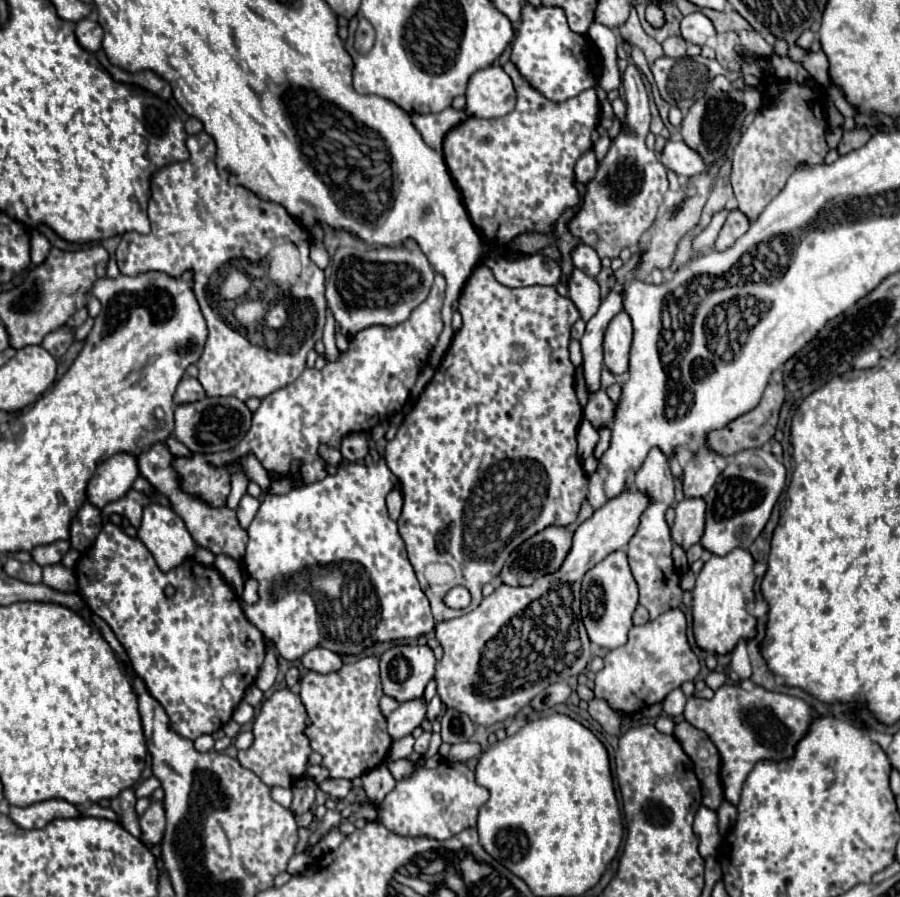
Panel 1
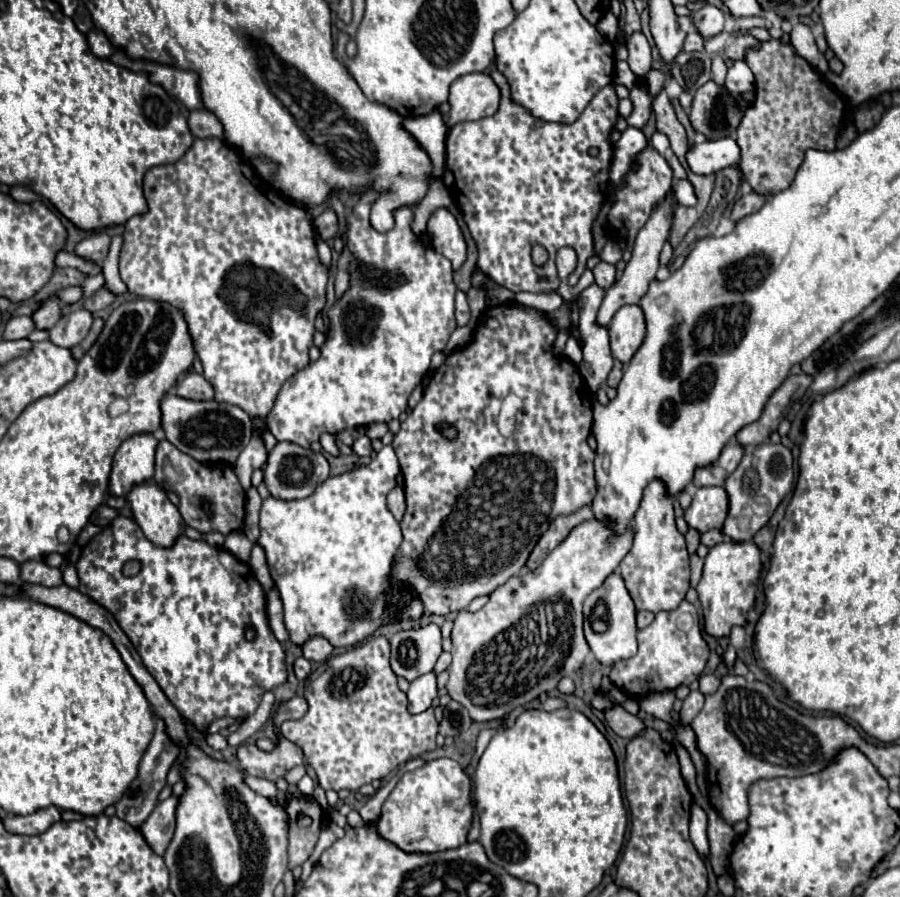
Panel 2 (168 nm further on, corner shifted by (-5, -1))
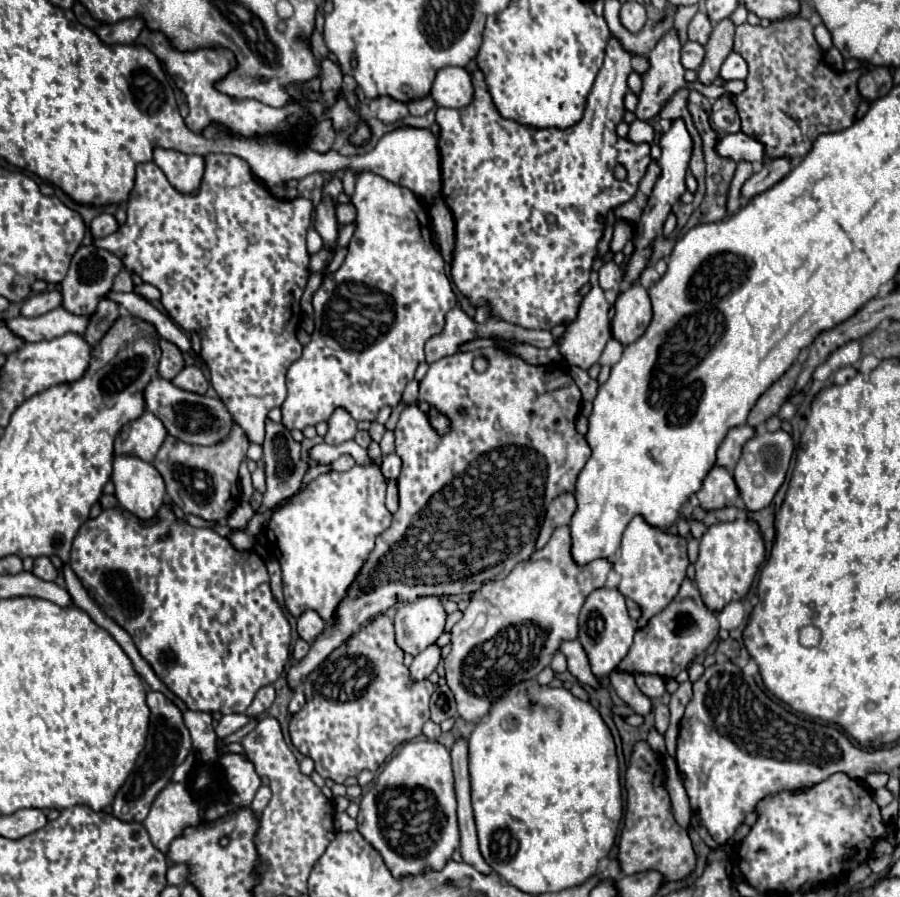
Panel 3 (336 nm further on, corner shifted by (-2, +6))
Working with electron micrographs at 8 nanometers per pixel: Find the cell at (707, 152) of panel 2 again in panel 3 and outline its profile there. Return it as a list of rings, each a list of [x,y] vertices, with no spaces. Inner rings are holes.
[[[744,132],[720,136],[716,150],[720,156],[732,158],[736,162],[740,162],[740,160],[762,162],[764,160],[764,146],[760,146],[760,142],[756,142],[756,138],[748,138]]]

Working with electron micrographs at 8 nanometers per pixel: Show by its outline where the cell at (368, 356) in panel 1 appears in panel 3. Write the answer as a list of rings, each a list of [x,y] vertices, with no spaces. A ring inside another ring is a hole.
[[[360,172],[358,180],[356,180],[356,190],[352,194],[352,204],[356,206],[358,210],[358,216],[356,216],[356,222],[358,222],[358,228],[350,240],[350,246],[348,246],[348,254],[346,254],[346,260],[344,264],[334,272],[334,274],[328,274],[324,276],[320,288],[314,292],[314,298],[312,298],[312,306],[314,306],[314,332],[310,336],[310,342],[304,346],[302,350],[302,356],[288,368],[288,376],[286,376],[286,384],[288,384],[288,398],[286,402],[282,404],[282,424],[292,430],[302,430],[304,426],[316,426],[318,422],[322,420],[328,420],[330,414],[342,406],[346,408],[354,420],[376,420],[378,416],[378,410],[382,406],[396,406],[402,398],[402,392],[404,392],[404,386],[414,380],[414,372],[416,372],[416,366],[420,362],[424,362],[424,344],[428,338],[436,336],[442,332],[444,328],[444,316],[448,310],[452,310],[456,306],[456,296],[454,296],[454,290],[452,290],[452,284],[450,280],[446,278],[444,274],[444,258],[442,254],[436,250],[434,242],[432,242],[432,228],[430,228],[430,218],[424,210],[424,206],[420,204],[420,200],[410,192],[410,190],[404,190],[404,186],[396,186],[392,182],[388,182],[386,178],[380,178],[380,176],[372,176],[370,172]]]

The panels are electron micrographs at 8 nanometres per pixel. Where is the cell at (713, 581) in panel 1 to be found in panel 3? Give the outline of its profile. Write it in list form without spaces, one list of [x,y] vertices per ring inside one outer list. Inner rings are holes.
[[[734,520],[734,522],[718,522],[708,526],[704,536],[700,538],[700,552],[696,560],[696,586],[704,596],[704,604],[718,612],[732,600],[742,600],[766,558],[764,540],[760,536],[760,528],[754,520]]]

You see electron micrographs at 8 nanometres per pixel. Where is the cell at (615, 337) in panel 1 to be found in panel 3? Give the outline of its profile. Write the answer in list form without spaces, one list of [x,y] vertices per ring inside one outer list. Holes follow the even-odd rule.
[[[634,282],[626,292],[622,292],[616,298],[612,334],[624,346],[628,346],[644,334],[650,320],[652,320],[652,306],[648,290],[640,282]]]

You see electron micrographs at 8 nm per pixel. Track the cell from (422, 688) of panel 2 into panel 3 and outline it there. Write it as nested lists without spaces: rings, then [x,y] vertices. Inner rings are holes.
[[[432,644],[432,646],[428,646],[428,648],[424,648],[416,658],[414,658],[414,662],[412,662],[412,666],[410,666],[410,674],[412,674],[412,678],[414,680],[424,680],[424,678],[428,678],[434,670],[436,670],[436,666],[438,666],[438,662],[440,662],[440,646],[438,644]]]

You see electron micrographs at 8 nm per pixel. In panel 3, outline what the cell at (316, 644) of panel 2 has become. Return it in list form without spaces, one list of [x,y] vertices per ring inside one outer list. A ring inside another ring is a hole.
[[[306,610],[300,618],[298,618],[298,634],[300,638],[304,638],[306,642],[314,642],[314,638],[326,628],[324,620],[314,612],[314,610]]]

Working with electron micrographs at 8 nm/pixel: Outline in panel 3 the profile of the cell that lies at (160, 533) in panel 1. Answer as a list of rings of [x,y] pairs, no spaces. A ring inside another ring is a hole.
[[[114,456],[112,482],[120,506],[138,518],[152,518],[164,502],[166,488],[160,472],[138,456]]]

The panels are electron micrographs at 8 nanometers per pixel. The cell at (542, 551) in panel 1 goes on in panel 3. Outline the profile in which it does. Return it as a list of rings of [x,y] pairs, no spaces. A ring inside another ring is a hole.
[[[560,494],[558,498],[554,498],[548,506],[548,512],[546,512],[546,518],[544,518],[536,548],[544,548],[546,542],[550,540],[552,530],[558,528],[558,526],[566,526],[570,522],[574,510],[576,510],[576,500],[574,500],[572,494]]]

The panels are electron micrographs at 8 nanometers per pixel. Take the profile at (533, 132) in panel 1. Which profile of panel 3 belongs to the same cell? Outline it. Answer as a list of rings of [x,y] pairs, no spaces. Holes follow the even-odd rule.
[[[610,36],[608,38],[608,46],[606,46],[606,58],[604,58],[604,66],[600,68],[600,74],[596,76],[596,82],[592,86],[592,92],[588,96],[588,104],[586,104],[586,116],[582,116],[582,120],[578,124],[574,124],[572,128],[566,130],[556,130],[556,128],[546,128],[546,130],[536,130],[536,128],[528,128],[522,124],[516,124],[512,120],[504,120],[494,104],[490,102],[490,92],[484,84],[484,74],[478,68],[470,68],[472,74],[472,86],[474,86],[474,96],[472,102],[464,108],[438,108],[436,110],[436,122],[440,126],[440,136],[438,136],[438,148],[440,148],[440,158],[442,158],[442,198],[448,204],[448,208],[452,210],[454,222],[456,222],[456,242],[454,242],[454,258],[452,258],[452,282],[458,288],[458,292],[462,296],[466,296],[466,300],[480,308],[480,306],[488,306],[490,308],[490,318],[502,318],[510,324],[522,326],[522,328],[536,328],[536,330],[552,330],[558,324],[572,324],[576,320],[578,314],[578,306],[582,302],[582,296],[578,294],[580,288],[584,284],[588,284],[590,280],[590,272],[592,272],[592,264],[594,258],[598,254],[598,242],[604,236],[604,224],[600,222],[600,218],[606,218],[606,214],[610,210],[614,210],[616,206],[622,206],[624,202],[630,202],[638,190],[638,182],[642,180],[642,176],[646,174],[646,168],[650,164],[650,144],[634,144],[628,138],[620,138],[616,134],[616,126],[622,122],[624,118],[624,96],[628,92],[628,76],[632,72],[636,74],[644,74],[648,70],[648,58],[646,56],[636,56],[630,54],[628,50],[624,50],[624,46],[620,44],[618,38]],[[616,164],[624,164],[628,170],[628,178],[626,180],[616,180],[614,178],[614,166]]]

